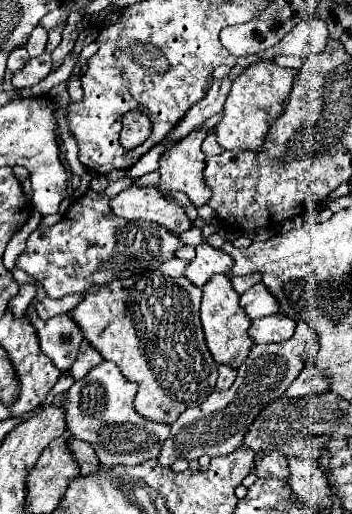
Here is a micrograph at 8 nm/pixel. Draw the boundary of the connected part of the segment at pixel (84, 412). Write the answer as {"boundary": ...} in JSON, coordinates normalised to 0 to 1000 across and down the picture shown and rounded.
{"boundary":[[[290,702],[239,737],[210,741],[210,749],[188,765],[159,768],[153,776],[153,788],[188,800],[193,839],[216,854],[261,862],[284,889],[290,912],[318,912],[330,905],[398,905],[420,893],[449,893],[455,870],[483,846],[483,827],[409,815],[386,804],[386,761],[392,745],[352,737],[324,706]]]}

